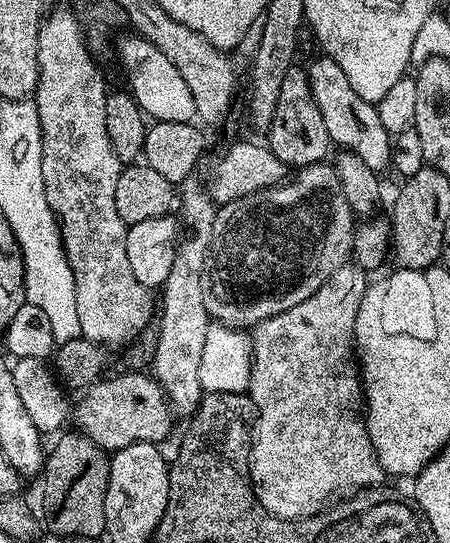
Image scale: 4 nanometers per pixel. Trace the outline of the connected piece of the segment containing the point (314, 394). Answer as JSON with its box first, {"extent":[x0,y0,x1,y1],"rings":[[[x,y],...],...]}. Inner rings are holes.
{"extent":[249,266,384,520],"rings":[[[358,266],[341,267],[325,281],[321,290],[317,290],[309,298],[305,298],[305,302],[293,306],[293,310],[285,310],[273,318],[255,325],[250,333],[251,386],[249,395],[255,404],[257,419],[253,425],[253,439],[249,449],[249,471],[251,473],[251,486],[255,489],[255,497],[259,499],[260,506],[265,509],[269,516],[276,516],[282,520],[304,520],[324,511],[336,498],[347,498],[352,494],[358,494],[384,483],[383,467],[373,450],[373,442],[367,433],[363,382],[355,350],[355,315],[361,306],[361,298],[365,294],[368,283],[368,273],[364,272],[362,268]]]}

